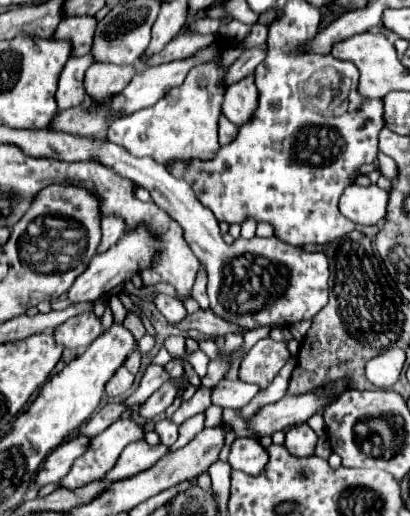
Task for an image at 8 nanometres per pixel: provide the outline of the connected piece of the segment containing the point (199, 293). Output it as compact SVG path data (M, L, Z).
M203 268L199 269L197 274L197 280L193 286L192 294L193 298L198 302L200 308L209 308L209 299L206 293L207 286L207 274Z

